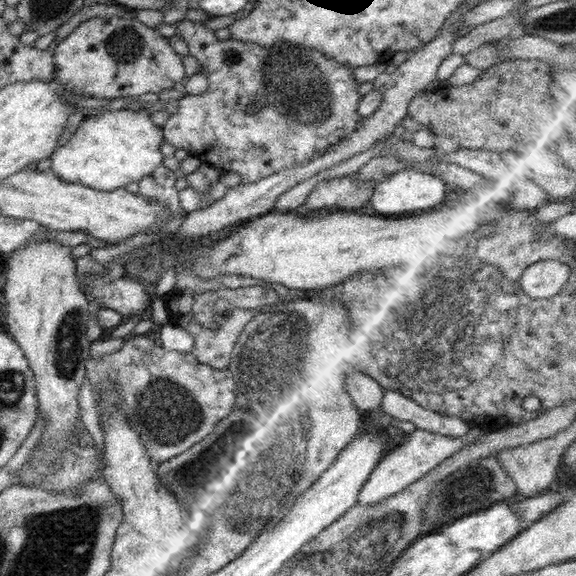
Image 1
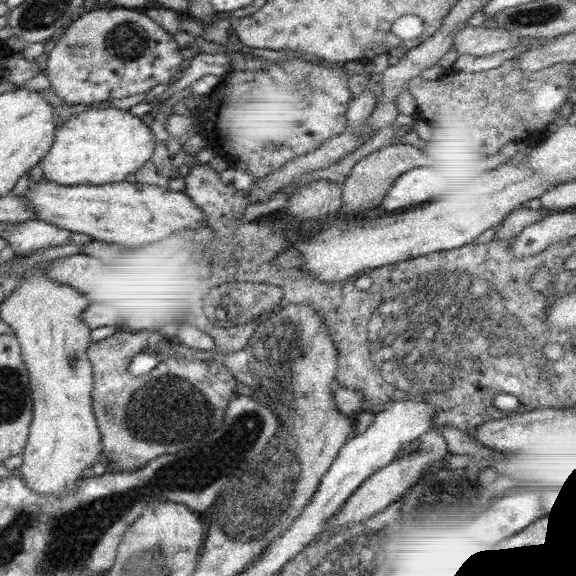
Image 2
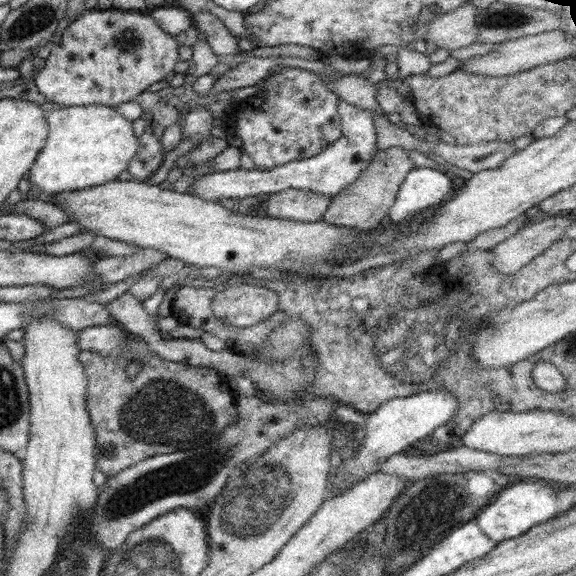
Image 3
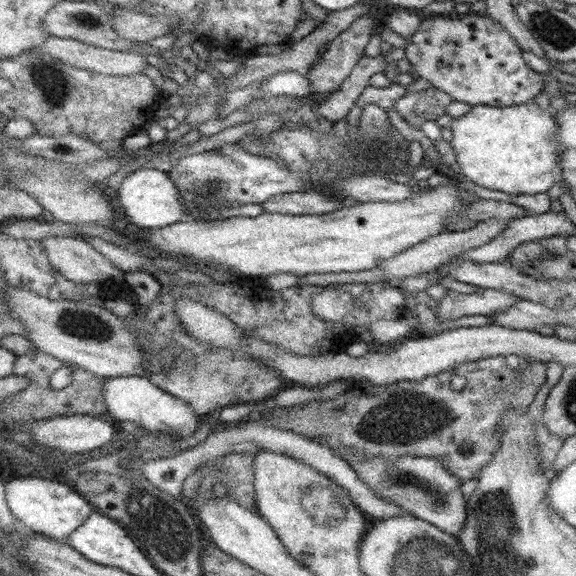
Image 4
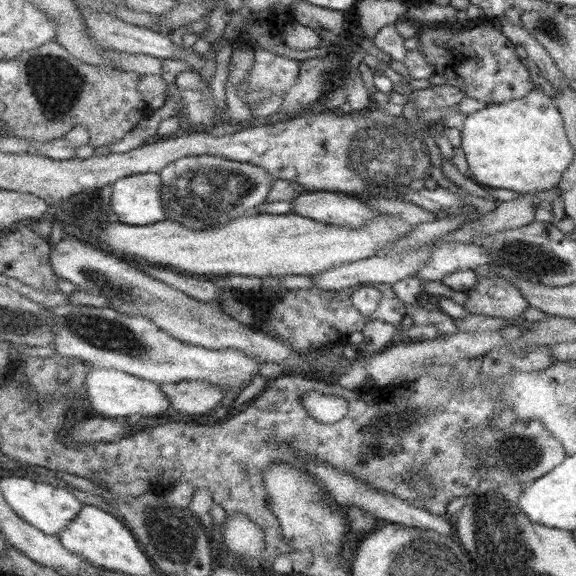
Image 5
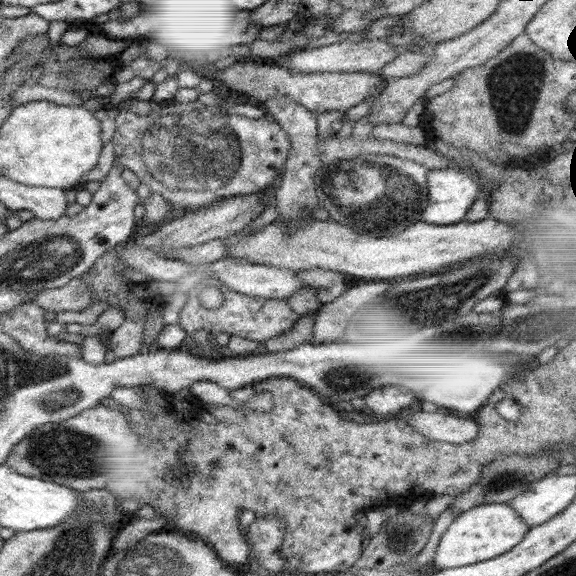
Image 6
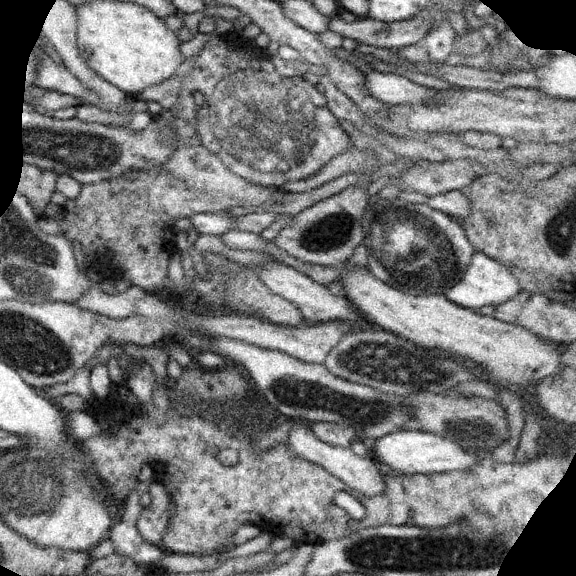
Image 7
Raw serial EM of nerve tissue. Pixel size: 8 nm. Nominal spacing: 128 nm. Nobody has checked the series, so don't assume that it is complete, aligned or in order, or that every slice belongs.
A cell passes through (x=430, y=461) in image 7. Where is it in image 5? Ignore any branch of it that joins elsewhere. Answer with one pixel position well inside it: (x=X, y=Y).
(x=110, y=393)

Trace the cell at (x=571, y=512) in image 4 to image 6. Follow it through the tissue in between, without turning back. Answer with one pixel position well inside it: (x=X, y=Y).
(x=21, y=503)

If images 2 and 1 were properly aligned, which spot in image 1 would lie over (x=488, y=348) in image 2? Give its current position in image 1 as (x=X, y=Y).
(x=491, y=346)

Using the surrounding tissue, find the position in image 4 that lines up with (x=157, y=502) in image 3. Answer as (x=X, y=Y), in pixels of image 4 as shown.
(x=418, y=502)

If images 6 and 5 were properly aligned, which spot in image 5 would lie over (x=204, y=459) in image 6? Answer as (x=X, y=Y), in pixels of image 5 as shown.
(x=371, y=459)

